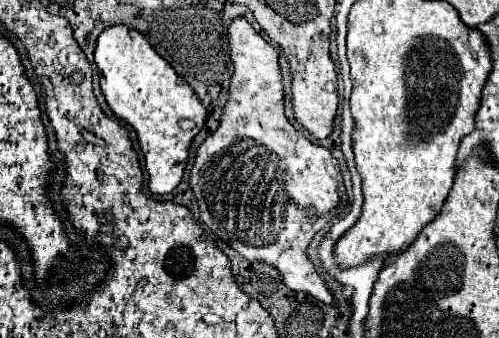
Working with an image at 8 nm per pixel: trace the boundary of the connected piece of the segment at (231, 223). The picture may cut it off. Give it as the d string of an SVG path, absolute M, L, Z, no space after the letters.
M243 17L231 21L227 37L233 61L229 99L225 103L217 131L209 133L209 137L197 147L195 163L189 175L189 187L199 205L199 219L211 229L215 237L225 241L245 259L267 263L279 269L279 277L289 289L309 293L331 305L333 297L327 291L323 279L315 273L305 249L309 247L313 235L333 219L335 209L339 207L343 179L337 159L329 153L329 149L311 143L287 121L283 111L283 81L275 47L269 45Z

